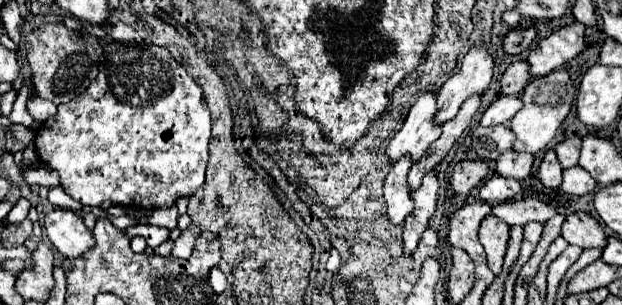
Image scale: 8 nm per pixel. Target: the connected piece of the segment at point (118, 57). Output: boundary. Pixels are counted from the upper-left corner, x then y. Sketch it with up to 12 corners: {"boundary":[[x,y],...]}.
{"boundary":[[110,41],[36,131],[82,205],[172,207],[210,111],[170,51]]}

